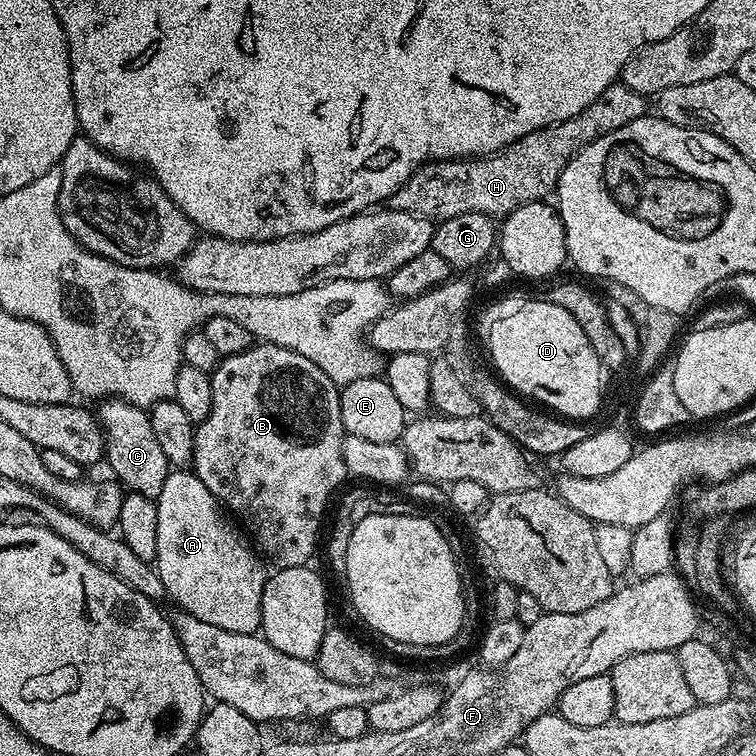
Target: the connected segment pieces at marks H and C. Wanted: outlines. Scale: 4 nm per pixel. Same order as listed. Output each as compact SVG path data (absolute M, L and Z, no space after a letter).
M624 83L611 84L609 88L602 90L602 94L598 94L598 98L594 98L594 102L590 102L590 106L586 106L586 110L582 110L582 114L574 114L574 118L566 118L566 122L551 124L526 134L512 144L507 144L495 154L463 160L436 160L421 164L419 170L393 194L390 201L391 207L403 212L412 212L416 216L427 216L436 222L454 218L454 214L467 212L481 212L493 218L503 218L518 206L551 197L556 184L560 181L564 167L587 144L626 126L626 122L634 122L642 118L649 111L648 104L649 101L645 96L630 90Z
M108 398L98 409L103 439L106 441L106 462L112 467L117 481L128 492L137 492L156 497L162 494L162 482L166 482L170 465L166 454L162 454L162 446L154 435L154 426L150 426L150 415L145 409L127 404L119 398Z

